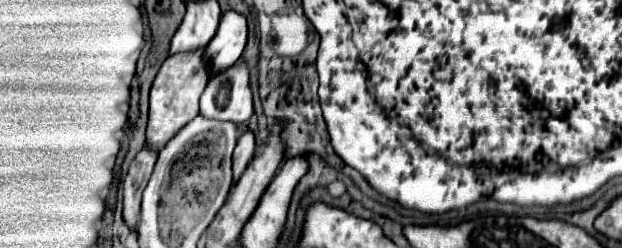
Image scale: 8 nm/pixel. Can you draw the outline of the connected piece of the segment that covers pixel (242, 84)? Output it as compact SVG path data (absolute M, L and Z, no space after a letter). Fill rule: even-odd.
M233 65L209 79L201 95L201 115L233 121L235 125L245 123L253 115L249 71L245 65Z

